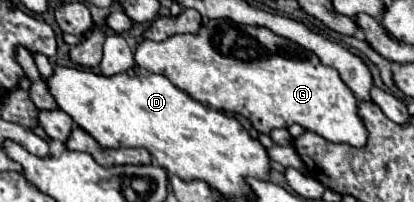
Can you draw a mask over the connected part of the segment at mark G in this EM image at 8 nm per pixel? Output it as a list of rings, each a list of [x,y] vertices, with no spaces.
[[[210,19],[198,33],[170,35],[166,41],[140,39],[134,61],[148,73],[166,75],[192,99],[214,109],[244,115],[258,133],[300,123],[304,129],[332,141],[364,147],[368,131],[358,117],[358,103],[344,87],[338,71],[320,63],[318,55],[272,33],[266,27]]]

